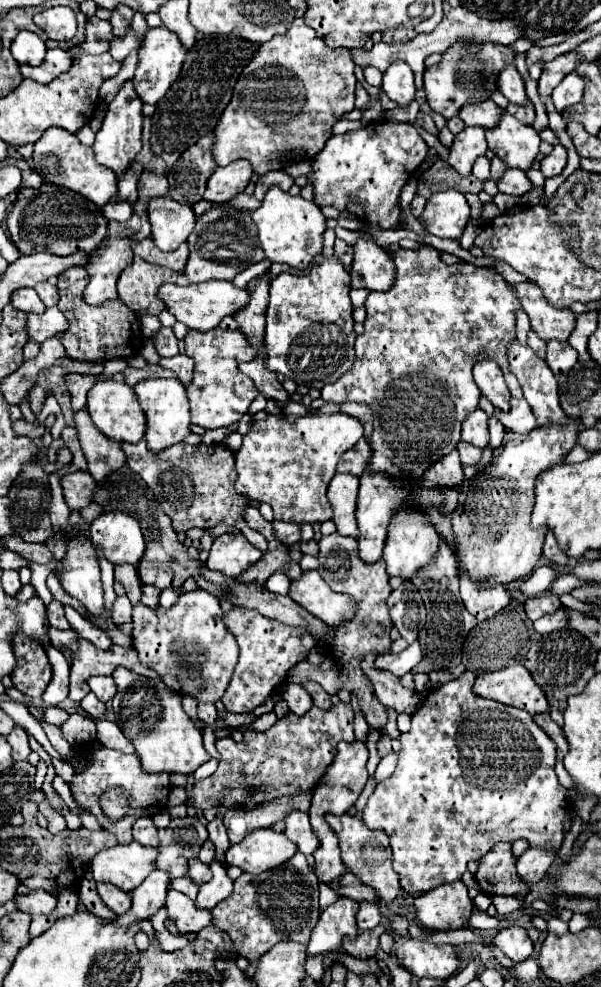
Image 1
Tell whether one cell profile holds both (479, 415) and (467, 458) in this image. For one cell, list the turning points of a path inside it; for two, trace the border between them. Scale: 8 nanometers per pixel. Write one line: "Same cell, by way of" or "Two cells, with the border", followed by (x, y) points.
Two cells, with the border (461, 440), (468, 442), (469, 444), (475, 445), (476, 447), (481, 447), (483, 450)

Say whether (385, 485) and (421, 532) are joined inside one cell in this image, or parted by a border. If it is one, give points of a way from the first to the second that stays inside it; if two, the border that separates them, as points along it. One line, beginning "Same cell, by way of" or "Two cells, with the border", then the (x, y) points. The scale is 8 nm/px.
Two cells, with the border (384, 549), (391, 520), (395, 516), (409, 511), (420, 512), (423, 518), (428, 519), (429, 524), (433, 525), (442, 541)

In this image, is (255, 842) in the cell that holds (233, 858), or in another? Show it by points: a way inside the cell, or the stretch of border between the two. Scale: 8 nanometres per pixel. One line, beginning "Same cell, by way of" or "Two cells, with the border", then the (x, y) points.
Same cell, by way of (246, 853)

